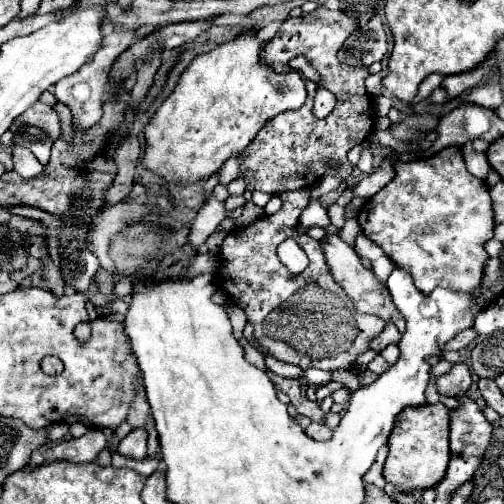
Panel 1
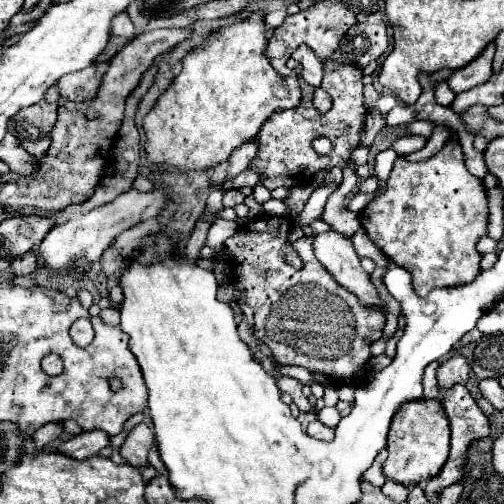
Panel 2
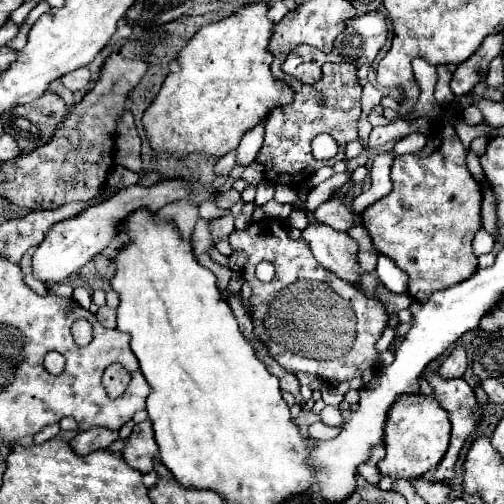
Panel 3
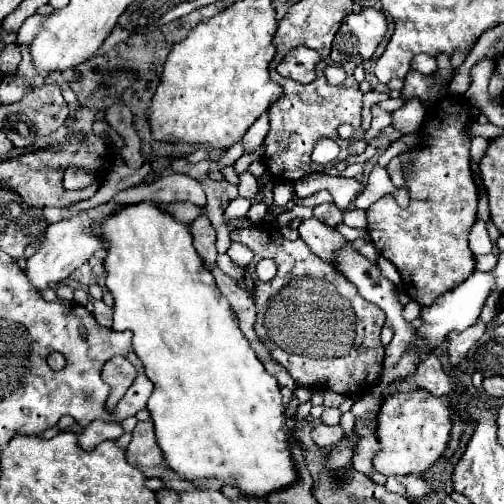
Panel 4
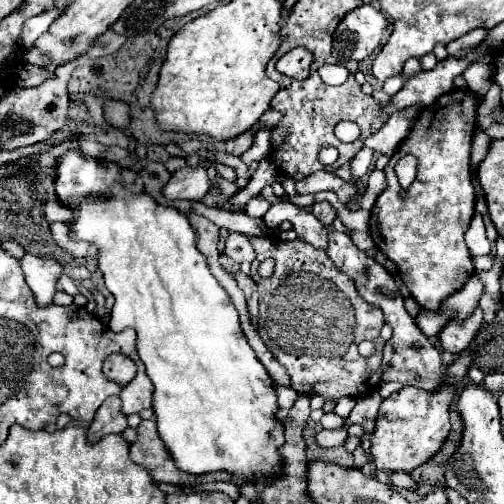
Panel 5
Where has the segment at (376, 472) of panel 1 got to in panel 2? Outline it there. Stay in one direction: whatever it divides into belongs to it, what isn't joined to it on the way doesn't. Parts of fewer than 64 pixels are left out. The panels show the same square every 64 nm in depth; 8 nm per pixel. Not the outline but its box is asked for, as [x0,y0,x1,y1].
[362,450,386,486]

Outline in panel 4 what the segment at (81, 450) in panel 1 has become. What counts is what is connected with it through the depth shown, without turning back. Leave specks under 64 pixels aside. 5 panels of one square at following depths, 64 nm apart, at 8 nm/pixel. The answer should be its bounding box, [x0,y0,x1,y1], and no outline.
[80,420,122,450]

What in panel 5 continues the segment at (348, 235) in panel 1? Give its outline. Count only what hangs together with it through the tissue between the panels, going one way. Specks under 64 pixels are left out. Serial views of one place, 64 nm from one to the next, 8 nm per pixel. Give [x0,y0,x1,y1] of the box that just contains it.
[312,202,336,224]

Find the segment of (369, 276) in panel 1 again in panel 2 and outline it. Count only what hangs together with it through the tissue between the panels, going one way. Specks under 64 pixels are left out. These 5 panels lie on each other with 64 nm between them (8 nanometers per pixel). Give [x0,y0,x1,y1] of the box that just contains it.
[312,230,382,306]

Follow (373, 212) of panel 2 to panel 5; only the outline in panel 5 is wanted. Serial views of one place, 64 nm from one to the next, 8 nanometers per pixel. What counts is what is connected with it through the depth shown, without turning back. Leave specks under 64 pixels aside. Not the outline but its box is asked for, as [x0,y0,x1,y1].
[370,90,478,310]

